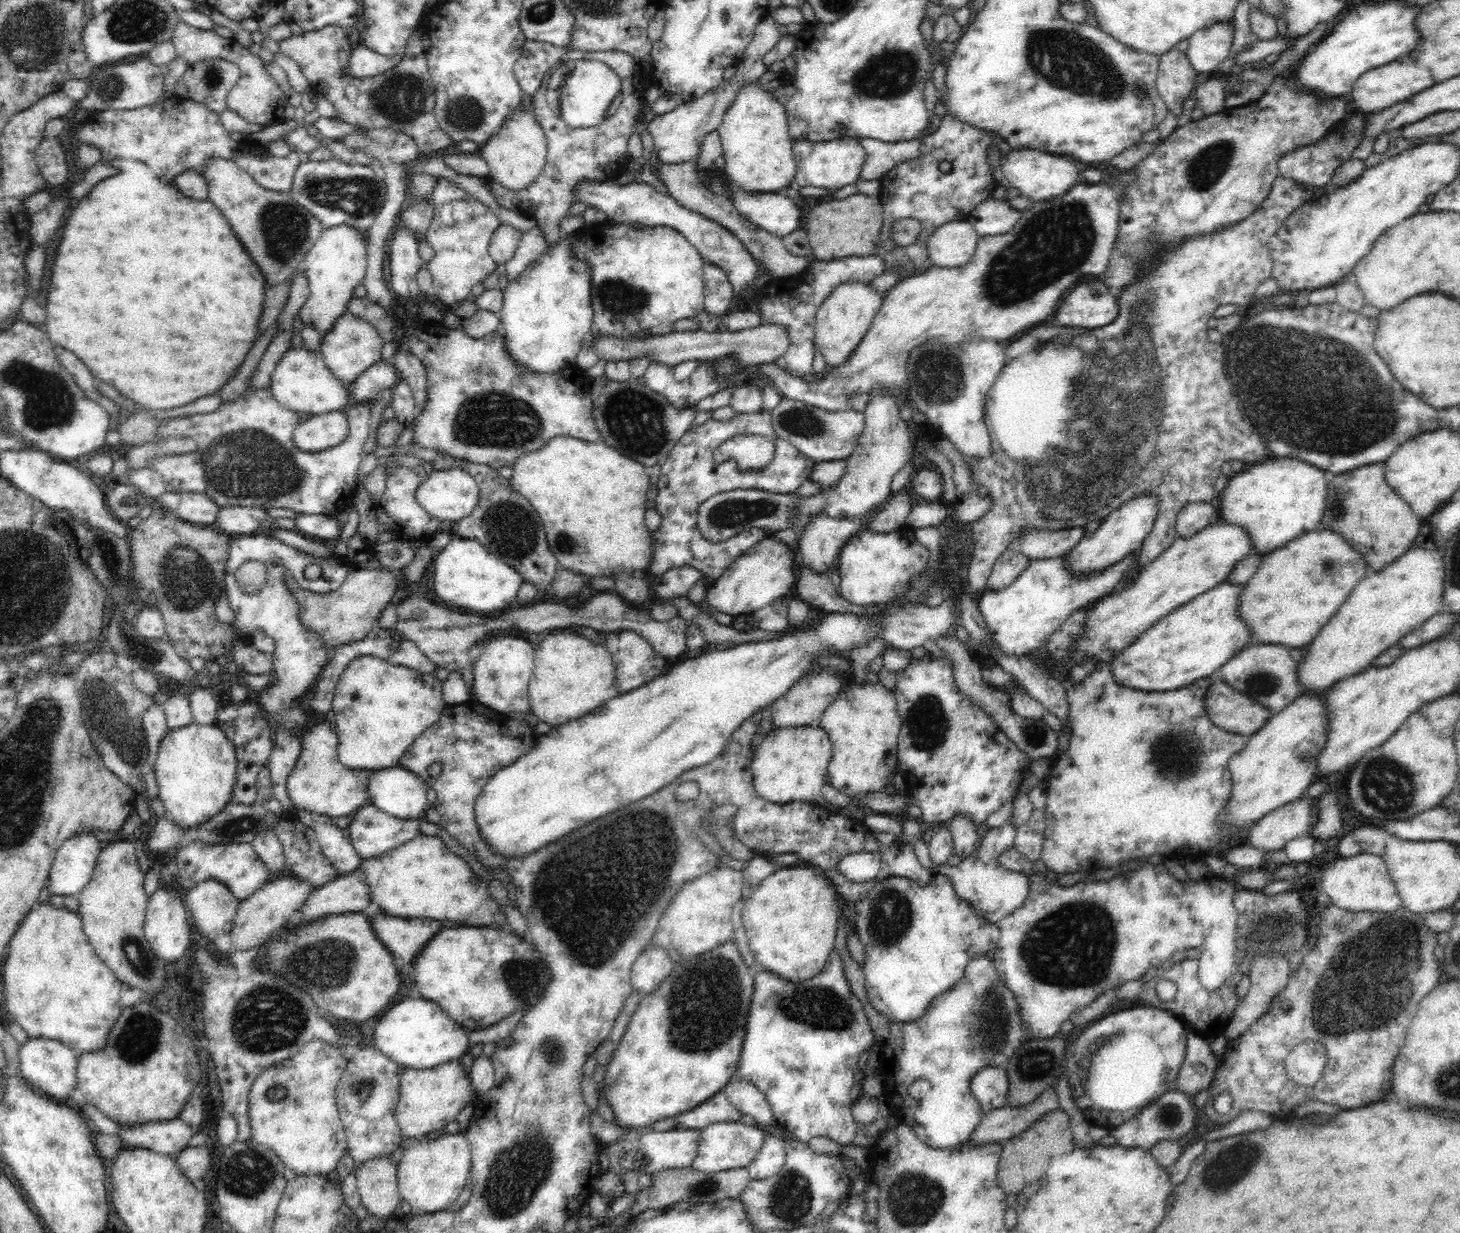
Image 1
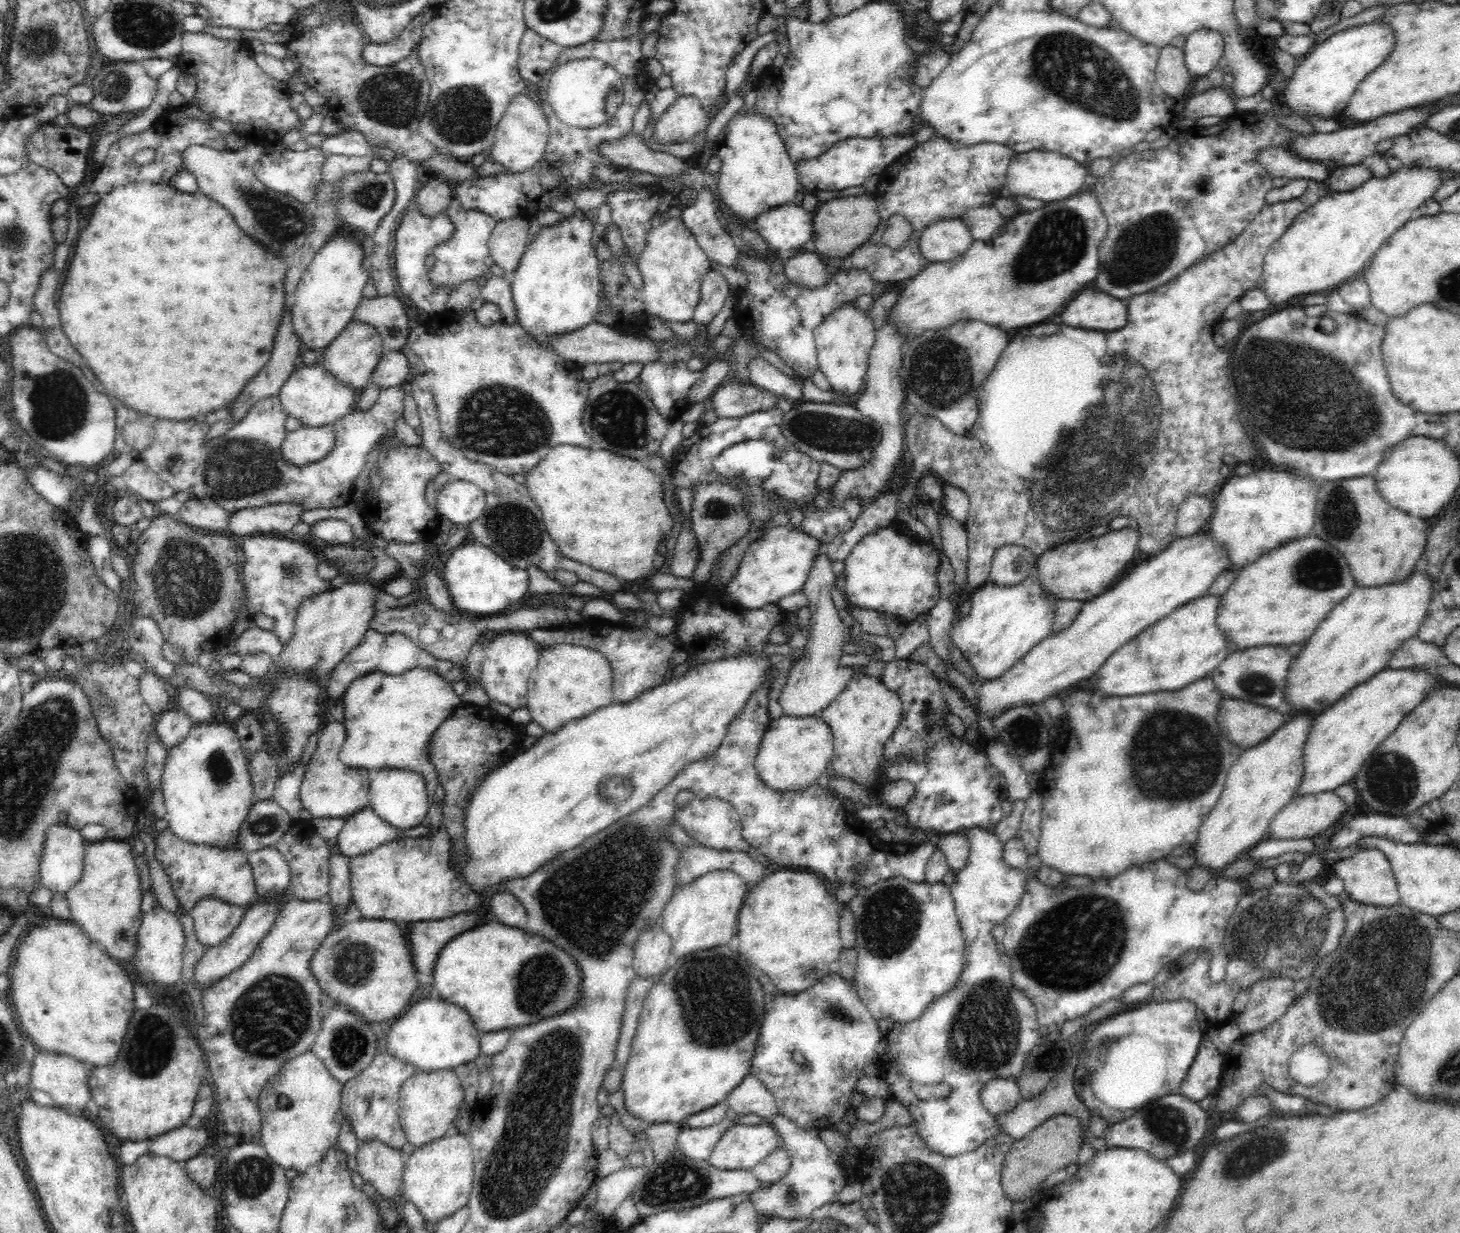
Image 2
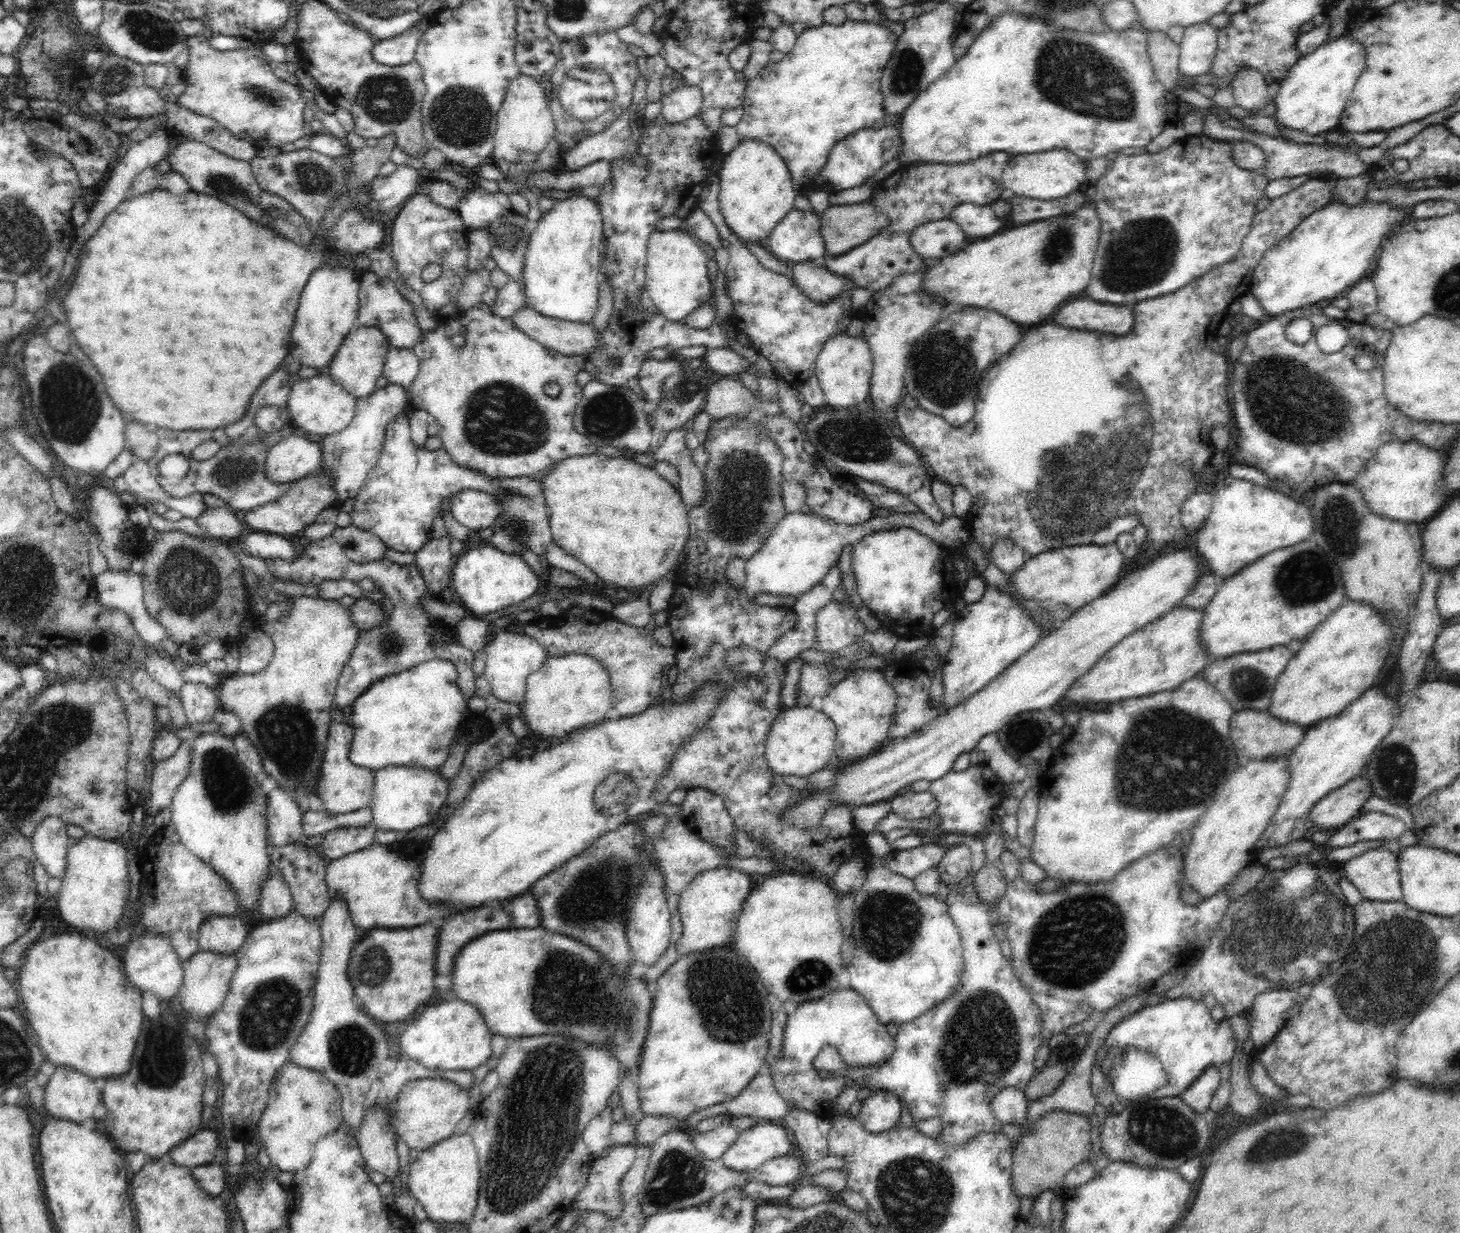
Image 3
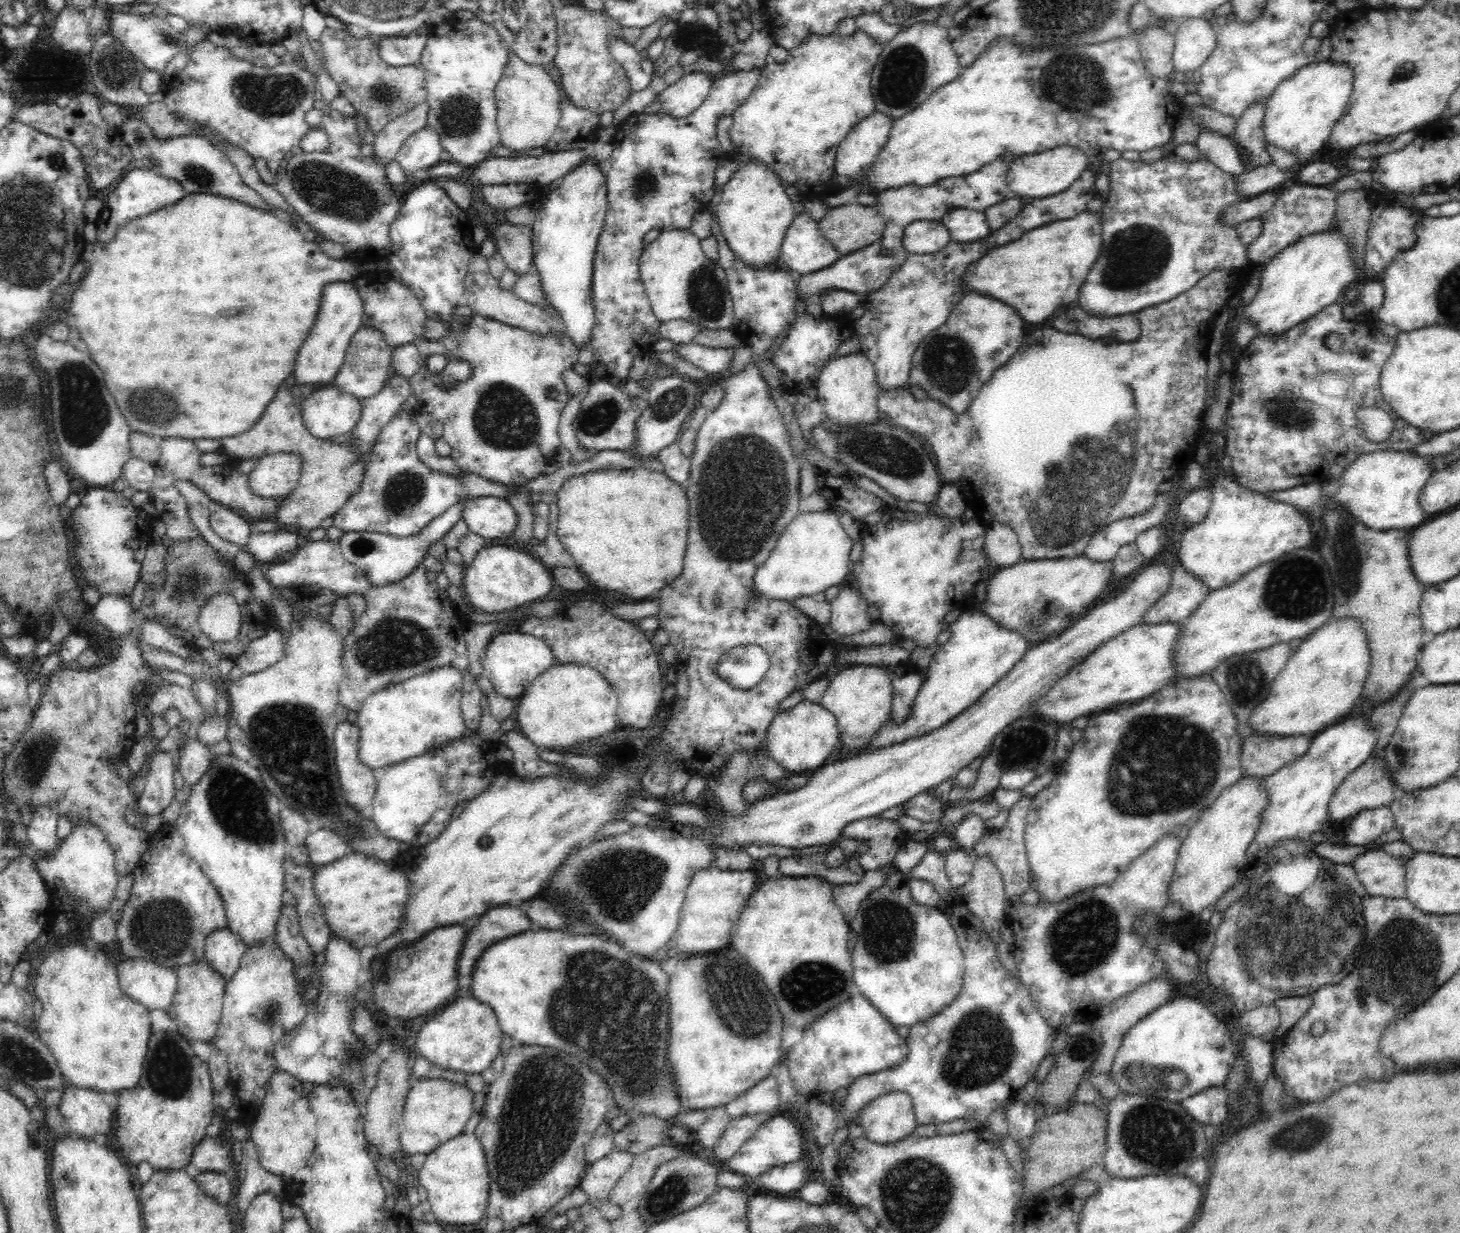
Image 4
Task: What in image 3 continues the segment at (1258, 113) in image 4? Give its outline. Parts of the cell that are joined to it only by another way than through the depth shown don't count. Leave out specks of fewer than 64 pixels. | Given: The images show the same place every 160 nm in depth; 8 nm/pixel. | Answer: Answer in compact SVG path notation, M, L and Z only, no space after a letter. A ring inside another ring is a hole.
M1250 67L1240 68L1232 77L1230 88L1237 106L1262 113L1270 91L1266 79L1260 72Z

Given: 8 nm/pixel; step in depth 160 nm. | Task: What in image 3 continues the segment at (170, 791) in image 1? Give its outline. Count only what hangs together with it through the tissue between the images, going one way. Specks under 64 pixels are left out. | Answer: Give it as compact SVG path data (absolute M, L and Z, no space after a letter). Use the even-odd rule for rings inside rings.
M201 732L190 742L188 776L178 784L171 801L171 822L178 840L226 880L237 892L240 912L252 912L256 906L256 896L260 892L260 882L270 870L271 859L266 855L266 812L267 794L258 781L242 764L234 741L216 732Z

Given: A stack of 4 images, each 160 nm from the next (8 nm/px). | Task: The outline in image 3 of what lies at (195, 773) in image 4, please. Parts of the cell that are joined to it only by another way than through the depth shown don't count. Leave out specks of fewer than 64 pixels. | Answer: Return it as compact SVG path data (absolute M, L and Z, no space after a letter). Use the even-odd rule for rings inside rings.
M186 743L183 749L176 751L170 758L155 761L150 777L150 791L147 795L156 812L171 806L178 784L184 780L184 776L188 776L189 760L190 743Z

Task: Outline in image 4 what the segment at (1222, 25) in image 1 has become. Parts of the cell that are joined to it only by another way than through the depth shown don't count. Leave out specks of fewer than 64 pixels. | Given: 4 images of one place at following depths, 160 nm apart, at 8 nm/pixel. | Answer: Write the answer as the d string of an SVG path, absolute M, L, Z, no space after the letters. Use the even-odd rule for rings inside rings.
M1204 16L1182 20L1174 36L1175 72L1187 73L1200 69L1217 48L1215 33Z

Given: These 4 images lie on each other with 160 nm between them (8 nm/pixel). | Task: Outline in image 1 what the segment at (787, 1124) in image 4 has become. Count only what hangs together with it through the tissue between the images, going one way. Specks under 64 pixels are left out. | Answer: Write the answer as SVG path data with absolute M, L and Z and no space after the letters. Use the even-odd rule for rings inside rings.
M742 1122L710 1124L701 1130L698 1142L696 1142L696 1156L688 1167L694 1171L708 1174L747 1167L758 1154L766 1134L767 1131L764 1127L746 1126Z

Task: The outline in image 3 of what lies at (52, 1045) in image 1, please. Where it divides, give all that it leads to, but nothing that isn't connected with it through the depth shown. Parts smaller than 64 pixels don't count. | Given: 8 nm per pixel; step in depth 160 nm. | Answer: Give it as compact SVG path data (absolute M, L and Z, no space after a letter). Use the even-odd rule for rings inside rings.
M64 1065L55 1066L43 1091L47 1114L80 1124L92 1117L101 1101L101 1092L94 1087L92 1078Z

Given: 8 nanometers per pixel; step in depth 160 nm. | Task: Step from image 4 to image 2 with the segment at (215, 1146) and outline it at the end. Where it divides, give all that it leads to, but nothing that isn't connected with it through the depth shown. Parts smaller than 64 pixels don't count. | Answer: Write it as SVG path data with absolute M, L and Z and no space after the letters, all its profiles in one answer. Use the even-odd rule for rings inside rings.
M188 1126L170 1130L146 1141L148 1152L158 1156L167 1156L179 1163L205 1152L206 1142L208 1142L208 1132L204 1128L194 1130Z

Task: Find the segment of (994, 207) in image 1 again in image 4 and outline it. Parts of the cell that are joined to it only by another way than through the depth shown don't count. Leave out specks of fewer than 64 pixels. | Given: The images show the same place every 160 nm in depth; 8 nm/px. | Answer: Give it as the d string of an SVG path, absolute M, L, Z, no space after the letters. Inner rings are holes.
M966 207L947 210L940 221L948 228L954 242L972 242L990 233L985 212Z

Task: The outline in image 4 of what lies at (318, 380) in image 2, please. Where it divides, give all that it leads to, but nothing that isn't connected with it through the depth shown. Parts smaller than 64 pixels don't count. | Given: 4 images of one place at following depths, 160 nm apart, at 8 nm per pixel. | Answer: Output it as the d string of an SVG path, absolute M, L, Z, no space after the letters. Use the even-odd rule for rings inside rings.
M333 384L315 387L308 396L300 402L300 415L302 423L312 433L312 436L322 440L329 440L332 436L340 436L350 432L358 418L360 418L360 399L342 392Z

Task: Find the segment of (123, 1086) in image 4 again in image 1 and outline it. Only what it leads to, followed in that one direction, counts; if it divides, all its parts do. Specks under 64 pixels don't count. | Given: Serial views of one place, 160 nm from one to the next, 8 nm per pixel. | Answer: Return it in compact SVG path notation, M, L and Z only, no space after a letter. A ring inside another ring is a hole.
M50 892L45 901L34 902L34 906L20 920L14 936L8 942L7 955L1 968L6 1010L31 1038L57 1040L71 1046L78 1057L84 1052L98 1051L106 1042L110 1028L117 1022L123 1010L119 1001L123 984L106 963L98 958L83 931L82 917L66 907L54 908L49 902L52 895L54 894Z

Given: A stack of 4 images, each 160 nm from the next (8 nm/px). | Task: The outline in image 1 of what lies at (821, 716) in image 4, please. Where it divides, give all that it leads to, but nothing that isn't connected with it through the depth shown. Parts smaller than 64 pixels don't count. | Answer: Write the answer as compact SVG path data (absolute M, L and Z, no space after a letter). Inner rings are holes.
M816 724L772 729L752 757L752 782L756 795L773 803L812 801L824 804L822 786L826 784L832 742L826 731Z

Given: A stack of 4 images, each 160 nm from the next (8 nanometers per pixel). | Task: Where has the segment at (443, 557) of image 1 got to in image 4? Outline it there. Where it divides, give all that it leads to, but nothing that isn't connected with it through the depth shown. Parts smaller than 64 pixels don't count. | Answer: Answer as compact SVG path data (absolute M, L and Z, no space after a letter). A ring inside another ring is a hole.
M502 543L482 548L463 570L462 594L471 606L488 614L501 614L526 602L546 598L555 585L550 568L530 553L513 550Z

